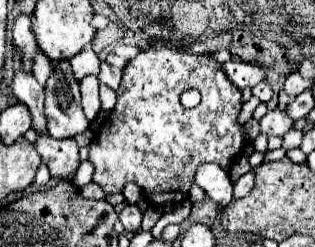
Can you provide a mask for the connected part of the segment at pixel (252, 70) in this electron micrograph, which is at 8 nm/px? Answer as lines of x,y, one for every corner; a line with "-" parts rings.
227,61
221,65
221,69
227,73
227,79
243,91
245,87
255,87
265,79
265,73
259,65
255,63
245,63
245,61

